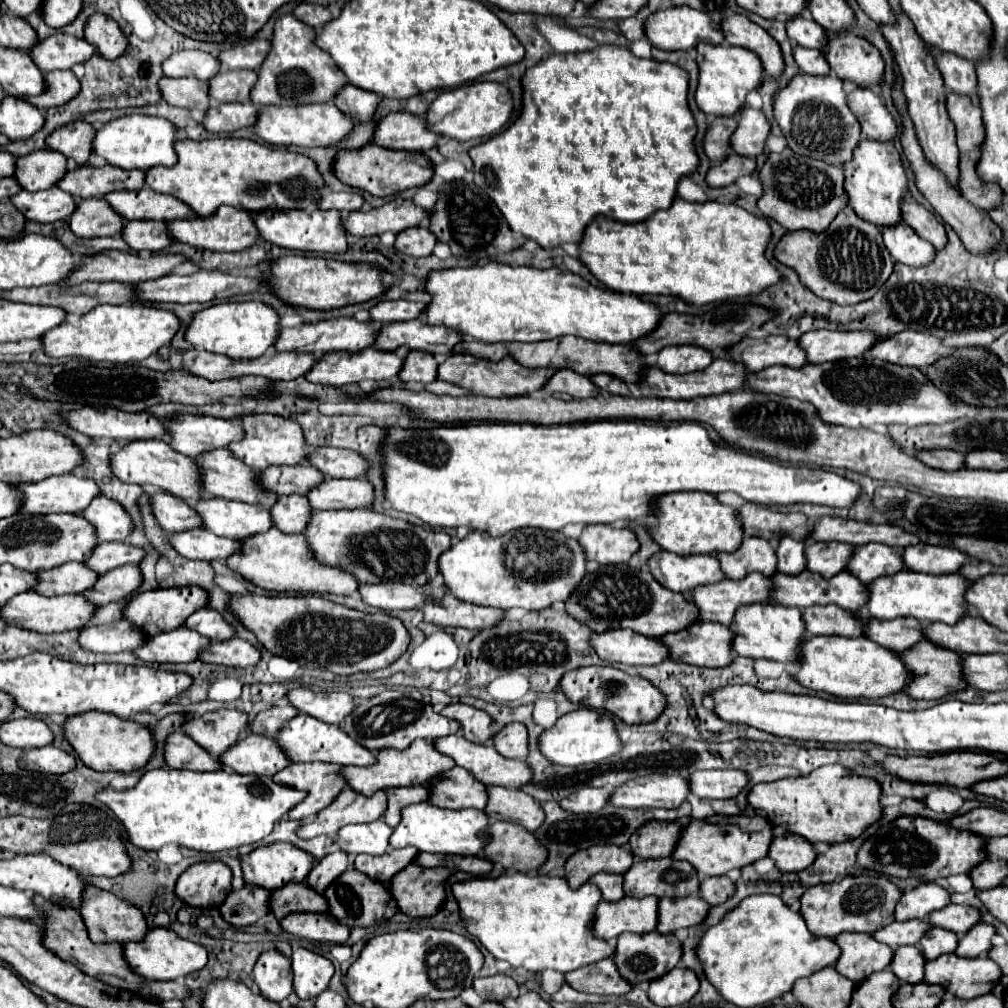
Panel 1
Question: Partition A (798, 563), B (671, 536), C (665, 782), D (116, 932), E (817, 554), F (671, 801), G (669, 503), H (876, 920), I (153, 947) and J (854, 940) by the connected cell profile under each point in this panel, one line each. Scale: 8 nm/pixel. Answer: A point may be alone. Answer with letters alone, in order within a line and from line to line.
A
B G
C F
D
E
H
I
J

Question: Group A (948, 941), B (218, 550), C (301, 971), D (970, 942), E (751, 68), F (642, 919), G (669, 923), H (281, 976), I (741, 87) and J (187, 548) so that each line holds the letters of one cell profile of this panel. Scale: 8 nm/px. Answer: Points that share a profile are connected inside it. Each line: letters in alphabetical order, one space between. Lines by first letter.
A
B J
C
D
E I
F
G
H

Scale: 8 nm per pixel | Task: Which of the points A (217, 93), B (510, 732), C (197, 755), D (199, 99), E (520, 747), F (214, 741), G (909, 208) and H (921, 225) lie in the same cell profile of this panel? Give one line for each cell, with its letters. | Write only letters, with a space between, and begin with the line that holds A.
A
B E
C
D
F
G H

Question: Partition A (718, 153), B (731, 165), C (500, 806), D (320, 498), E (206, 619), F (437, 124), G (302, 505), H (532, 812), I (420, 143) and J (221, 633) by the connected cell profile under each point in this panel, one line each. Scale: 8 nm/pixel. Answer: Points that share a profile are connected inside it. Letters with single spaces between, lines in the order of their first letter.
A
B
C H
D
E J
F
G
I

